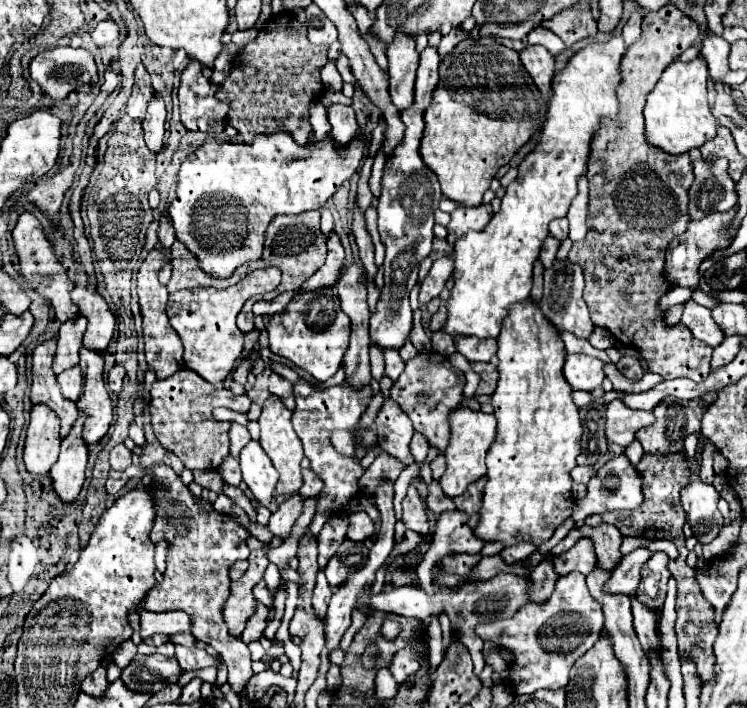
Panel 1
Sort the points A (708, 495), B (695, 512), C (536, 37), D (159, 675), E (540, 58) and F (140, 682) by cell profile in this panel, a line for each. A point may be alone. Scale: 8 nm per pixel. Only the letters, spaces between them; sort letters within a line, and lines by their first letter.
A B
C
D F
E

